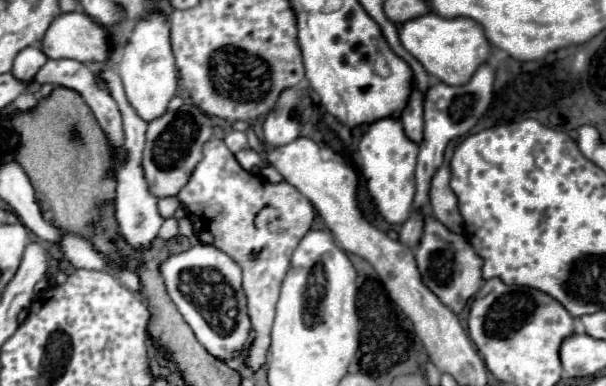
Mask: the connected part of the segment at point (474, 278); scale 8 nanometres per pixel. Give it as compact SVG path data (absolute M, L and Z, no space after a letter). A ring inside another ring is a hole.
M425 216L425 228L421 242L415 250L417 266L421 272L423 284L445 304L449 306L455 314L461 314L469 298L481 288L483 278L481 278L481 258L477 258L473 246L469 246L469 240L461 234L455 234L447 230L439 220Z

